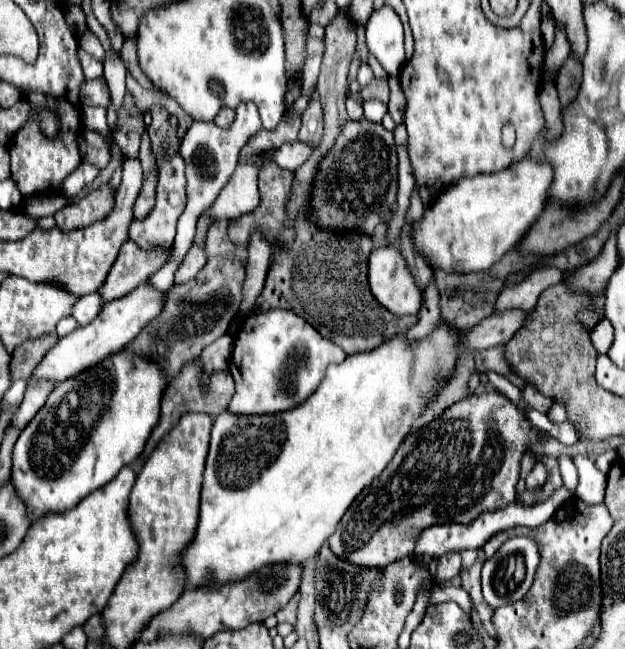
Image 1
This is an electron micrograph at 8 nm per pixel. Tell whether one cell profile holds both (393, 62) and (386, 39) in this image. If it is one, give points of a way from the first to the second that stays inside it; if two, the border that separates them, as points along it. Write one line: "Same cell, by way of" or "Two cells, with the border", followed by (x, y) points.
Same cell, by way of (382, 53)

